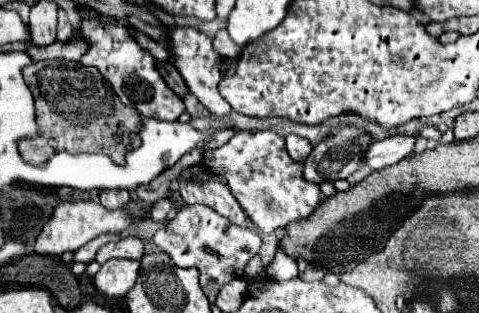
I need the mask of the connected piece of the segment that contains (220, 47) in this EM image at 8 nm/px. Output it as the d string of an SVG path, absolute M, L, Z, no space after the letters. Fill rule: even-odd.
M219 30L215 34L215 50L225 58L237 58L241 54L241 48L237 48L237 44L233 44L227 30Z

